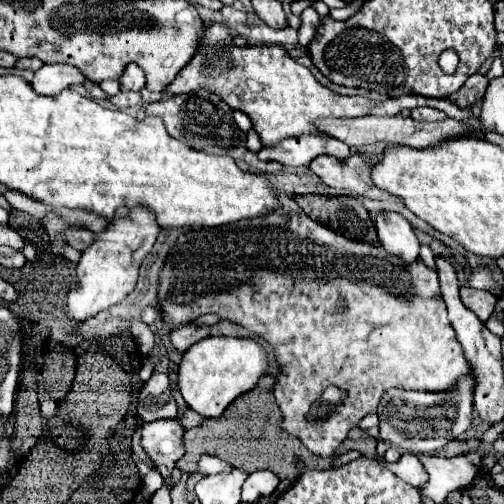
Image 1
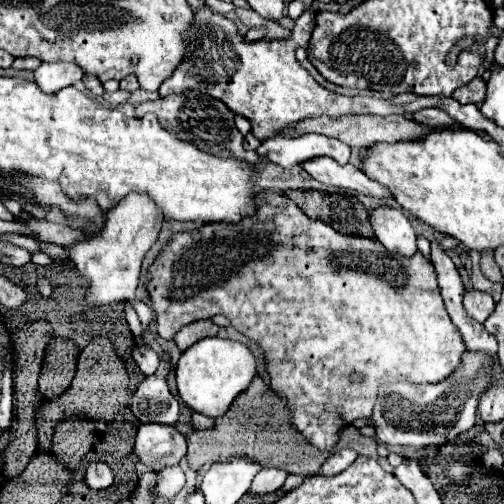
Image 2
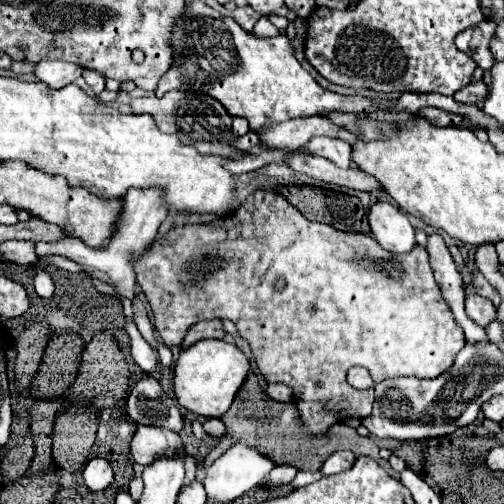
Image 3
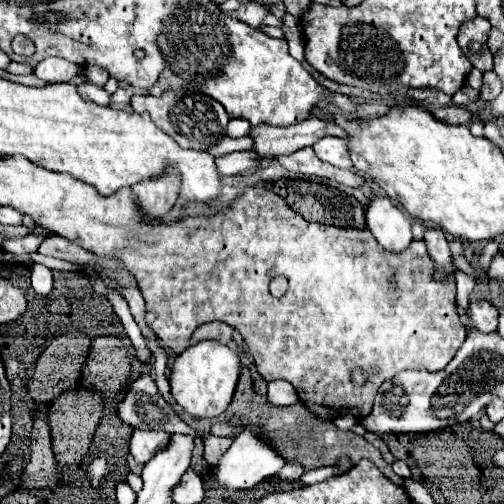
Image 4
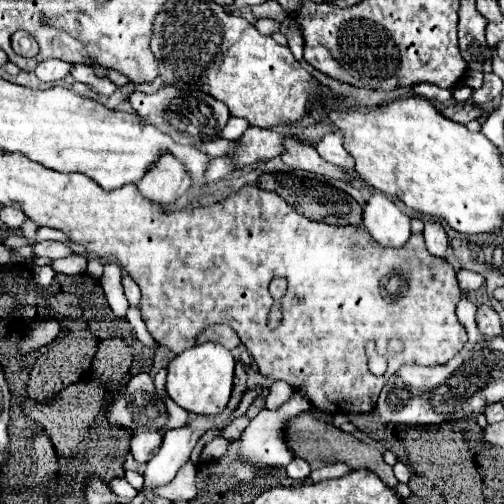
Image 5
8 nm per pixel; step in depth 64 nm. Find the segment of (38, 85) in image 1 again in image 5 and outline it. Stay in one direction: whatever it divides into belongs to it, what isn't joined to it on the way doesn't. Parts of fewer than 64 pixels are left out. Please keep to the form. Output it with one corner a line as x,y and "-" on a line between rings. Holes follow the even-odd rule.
48,58
48,60
42,60
34,72
42,82
58,82
58,80
64,80
70,74
70,70
72,70
72,64
58,58

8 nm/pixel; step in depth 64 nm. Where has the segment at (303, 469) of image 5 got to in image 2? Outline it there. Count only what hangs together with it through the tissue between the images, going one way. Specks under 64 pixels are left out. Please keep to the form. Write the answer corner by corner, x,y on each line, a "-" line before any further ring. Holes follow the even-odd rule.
264,468
264,470
260,470
260,472
254,476
248,494
250,494
250,496
260,496
260,494
276,492
276,490
284,484
286,476
288,476
288,474
286,474
286,472
280,472
278,468

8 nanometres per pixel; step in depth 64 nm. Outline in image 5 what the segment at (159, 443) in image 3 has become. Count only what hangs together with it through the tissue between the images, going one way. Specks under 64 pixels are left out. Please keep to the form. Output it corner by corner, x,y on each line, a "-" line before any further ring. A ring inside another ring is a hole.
138,432
130,442
130,454
136,462
148,462
162,444
162,432

